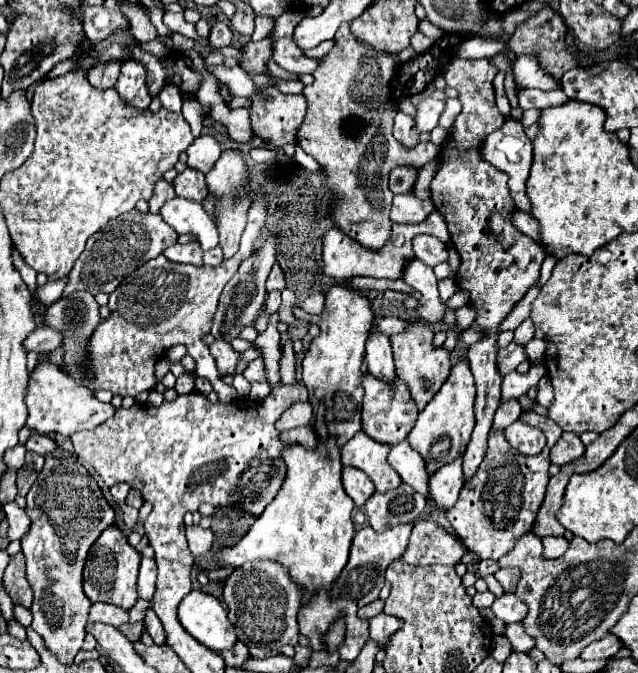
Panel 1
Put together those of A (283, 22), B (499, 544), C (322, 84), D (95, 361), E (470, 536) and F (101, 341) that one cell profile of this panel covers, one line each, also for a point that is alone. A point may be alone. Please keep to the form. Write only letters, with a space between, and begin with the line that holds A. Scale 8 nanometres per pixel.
A
B E
C
D F

